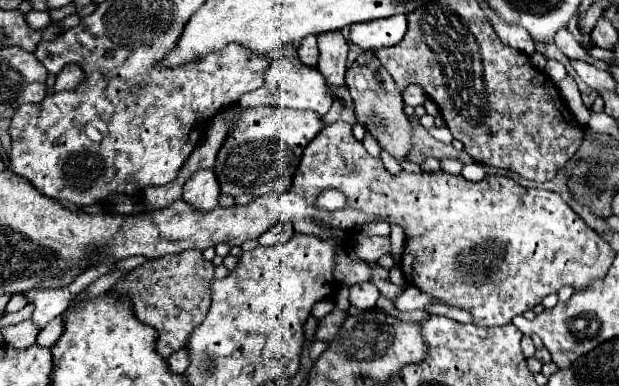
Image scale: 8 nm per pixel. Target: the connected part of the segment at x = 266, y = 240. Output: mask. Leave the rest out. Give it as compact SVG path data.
M279 223L275 227L271 227L271 231L265 231L261 237L259 237L259 245L267 245L267 247L273 247L273 245L281 245L281 243L287 243L291 237L293 237L293 225L291 223Z

